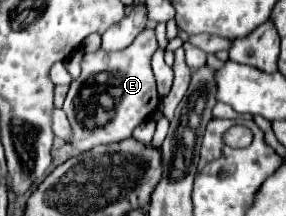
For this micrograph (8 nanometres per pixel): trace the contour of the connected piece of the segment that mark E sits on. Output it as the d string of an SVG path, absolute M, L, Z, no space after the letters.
M144 29L132 45L116 53L84 53L82 73L70 83L70 91L64 101L66 117L72 127L72 149L76 153L90 151L96 145L106 145L132 137L134 127L146 121L158 107L160 95L156 79L150 69L152 53L158 49L152 29Z

